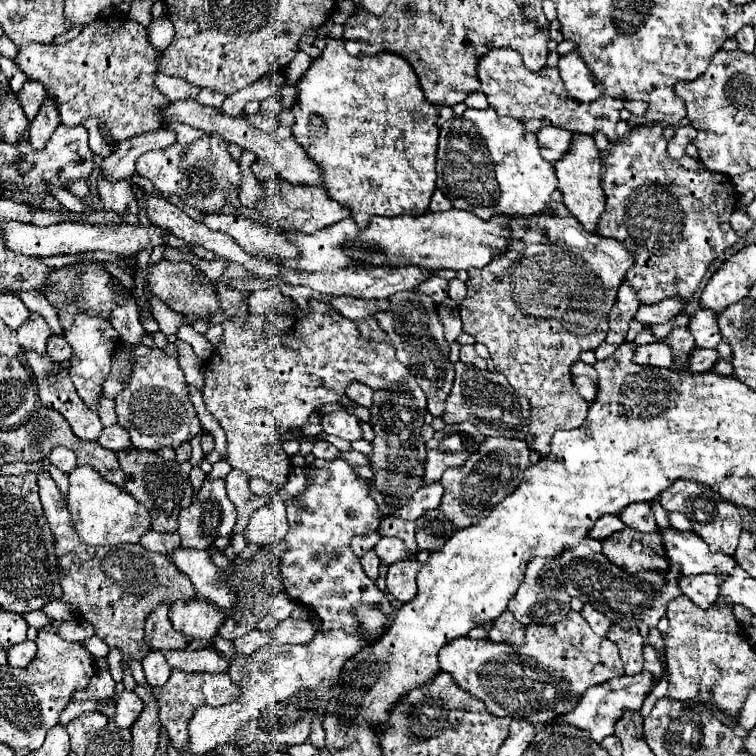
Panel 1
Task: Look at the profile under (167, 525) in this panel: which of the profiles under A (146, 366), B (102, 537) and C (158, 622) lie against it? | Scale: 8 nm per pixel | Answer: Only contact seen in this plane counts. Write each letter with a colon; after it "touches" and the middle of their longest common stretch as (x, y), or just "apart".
A: touches (141, 449)
B: touches (141, 503)
C: apart

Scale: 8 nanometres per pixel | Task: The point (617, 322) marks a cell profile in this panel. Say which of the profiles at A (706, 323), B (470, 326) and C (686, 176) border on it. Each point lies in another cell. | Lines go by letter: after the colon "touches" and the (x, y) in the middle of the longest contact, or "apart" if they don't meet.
A: apart
B: touches (610, 310)
C: touches (635, 291)

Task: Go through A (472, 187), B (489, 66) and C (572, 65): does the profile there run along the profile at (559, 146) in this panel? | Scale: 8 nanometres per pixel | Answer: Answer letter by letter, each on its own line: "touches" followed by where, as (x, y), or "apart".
A: touches (540, 152)
B: touches (556, 126)
C: apart

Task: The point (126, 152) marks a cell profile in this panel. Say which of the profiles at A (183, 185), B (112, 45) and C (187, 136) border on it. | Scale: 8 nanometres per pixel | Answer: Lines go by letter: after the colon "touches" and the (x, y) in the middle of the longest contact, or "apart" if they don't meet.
A: touches (148, 151)
B: touches (141, 133)
C: touches (173, 130)

